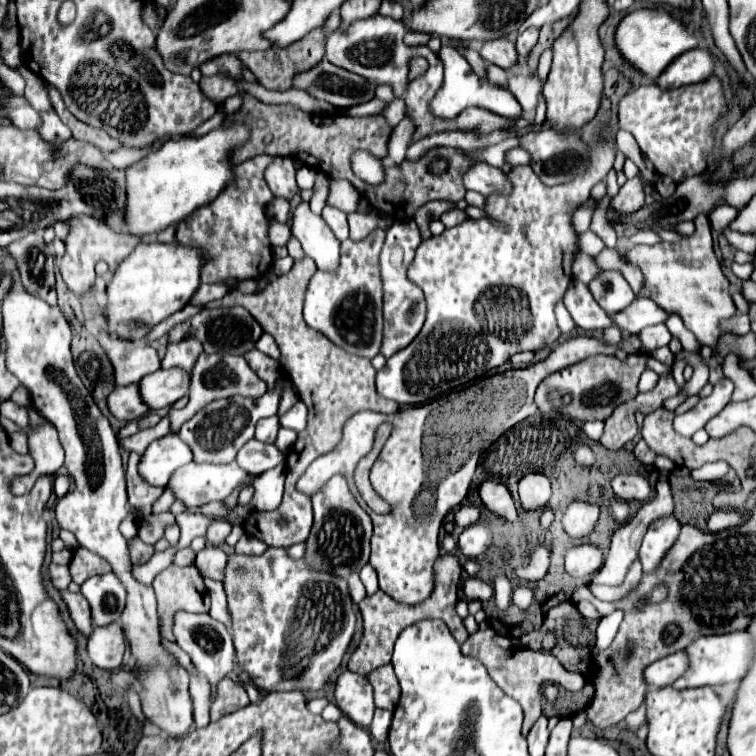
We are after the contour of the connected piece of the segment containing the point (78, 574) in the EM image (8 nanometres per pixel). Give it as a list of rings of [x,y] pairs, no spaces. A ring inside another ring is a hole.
[[[76,550],[70,562],[70,576],[76,584],[84,584],[84,580],[88,580],[90,576],[98,576],[98,574],[106,574],[112,572],[112,566],[108,560],[100,558],[98,554],[90,552],[90,550]]]

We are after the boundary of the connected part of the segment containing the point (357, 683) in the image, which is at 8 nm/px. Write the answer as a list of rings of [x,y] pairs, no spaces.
[[[342,672],[336,682],[336,704],[356,724],[368,728],[374,718],[374,688],[372,684],[354,672]]]

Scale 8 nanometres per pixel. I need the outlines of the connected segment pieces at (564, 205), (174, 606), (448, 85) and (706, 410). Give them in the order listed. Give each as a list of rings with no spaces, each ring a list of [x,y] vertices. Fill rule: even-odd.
[[[602,130],[600,136],[598,136],[598,140],[596,140],[596,144],[592,144],[592,146],[588,146],[588,148],[590,148],[590,150],[588,150],[588,162],[590,162],[590,164],[588,164],[588,168],[586,168],[580,176],[576,176],[572,182],[548,188],[548,186],[544,186],[544,184],[538,180],[538,176],[532,172],[530,166],[518,166],[518,168],[514,168],[514,170],[508,172],[508,180],[510,180],[510,186],[512,186],[510,194],[490,194],[490,196],[486,198],[486,204],[484,204],[484,208],[482,208],[484,214],[486,214],[484,218],[480,218],[480,220],[468,218],[468,220],[464,220],[462,224],[458,224],[458,226],[454,226],[454,228],[450,228],[450,230],[444,230],[440,236],[432,236],[432,238],[424,240],[424,242],[418,246],[416,256],[414,256],[412,264],[408,266],[408,280],[414,282],[418,288],[422,288],[424,298],[426,298],[426,306],[428,306],[428,314],[426,314],[426,322],[424,322],[420,334],[418,334],[404,350],[400,350],[400,352],[396,352],[392,358],[388,358],[386,366],[376,374],[376,390],[378,390],[378,394],[380,394],[382,398],[394,400],[394,402],[398,402],[398,404],[424,404],[424,402],[430,402],[430,400],[434,400],[434,398],[440,398],[440,396],[452,392],[452,390],[464,388],[464,386],[470,384],[472,380],[482,378],[488,370],[498,368],[498,366],[502,366],[504,362],[508,362],[510,356],[514,356],[516,352],[538,352],[538,350],[542,350],[542,348],[546,348],[546,346],[552,346],[552,344],[560,338],[560,328],[556,326],[554,308],[556,308],[558,302],[564,302],[564,294],[568,292],[568,288],[570,288],[572,282],[574,282],[574,278],[572,278],[572,264],[574,264],[574,260],[576,260],[576,256],[578,256],[578,252],[580,252],[580,248],[578,248],[580,234],[576,232],[576,228],[574,228],[574,224],[572,224],[572,216],[574,216],[574,212],[578,210],[578,206],[582,206],[582,204],[590,198],[592,186],[594,186],[596,182],[604,180],[606,174],[608,174],[608,170],[610,170],[612,164],[614,164],[616,142],[614,142],[612,132],[610,132],[610,130]]]
[[[170,564],[164,572],[160,572],[154,580],[154,592],[158,600],[158,616],[162,618],[160,632],[166,640],[174,642],[174,616],[184,610],[184,612],[208,612],[208,604],[204,604],[204,594],[206,588],[200,582],[202,576],[200,572],[190,566],[190,568],[180,568],[176,564]]]
[[[442,46],[438,56],[444,62],[444,84],[440,86],[440,90],[434,94],[434,98],[430,102],[430,112],[432,112],[434,118],[438,118],[438,120],[454,120],[468,106],[480,106],[480,108],[486,108],[486,110],[498,114],[498,116],[514,118],[514,120],[522,116],[522,108],[520,108],[518,100],[514,100],[514,96],[510,96],[510,92],[506,88],[494,86],[486,78],[480,78],[470,68],[470,64],[464,60],[464,56],[460,56],[458,50]]]
[[[724,378],[714,386],[714,392],[708,398],[702,398],[692,410],[678,414],[674,420],[674,428],[682,436],[692,436],[696,430],[704,428],[706,422],[716,416],[730,402],[730,394],[734,390],[734,382]]]

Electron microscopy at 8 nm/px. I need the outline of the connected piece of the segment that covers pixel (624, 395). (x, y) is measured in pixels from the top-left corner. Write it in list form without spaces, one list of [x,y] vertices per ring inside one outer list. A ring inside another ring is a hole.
[[[644,354],[628,356],[628,360],[618,360],[616,356],[590,356],[574,368],[564,368],[548,376],[536,392],[536,404],[540,412],[570,412],[572,418],[606,420],[616,406],[634,400],[638,396],[638,378],[644,370]]]

